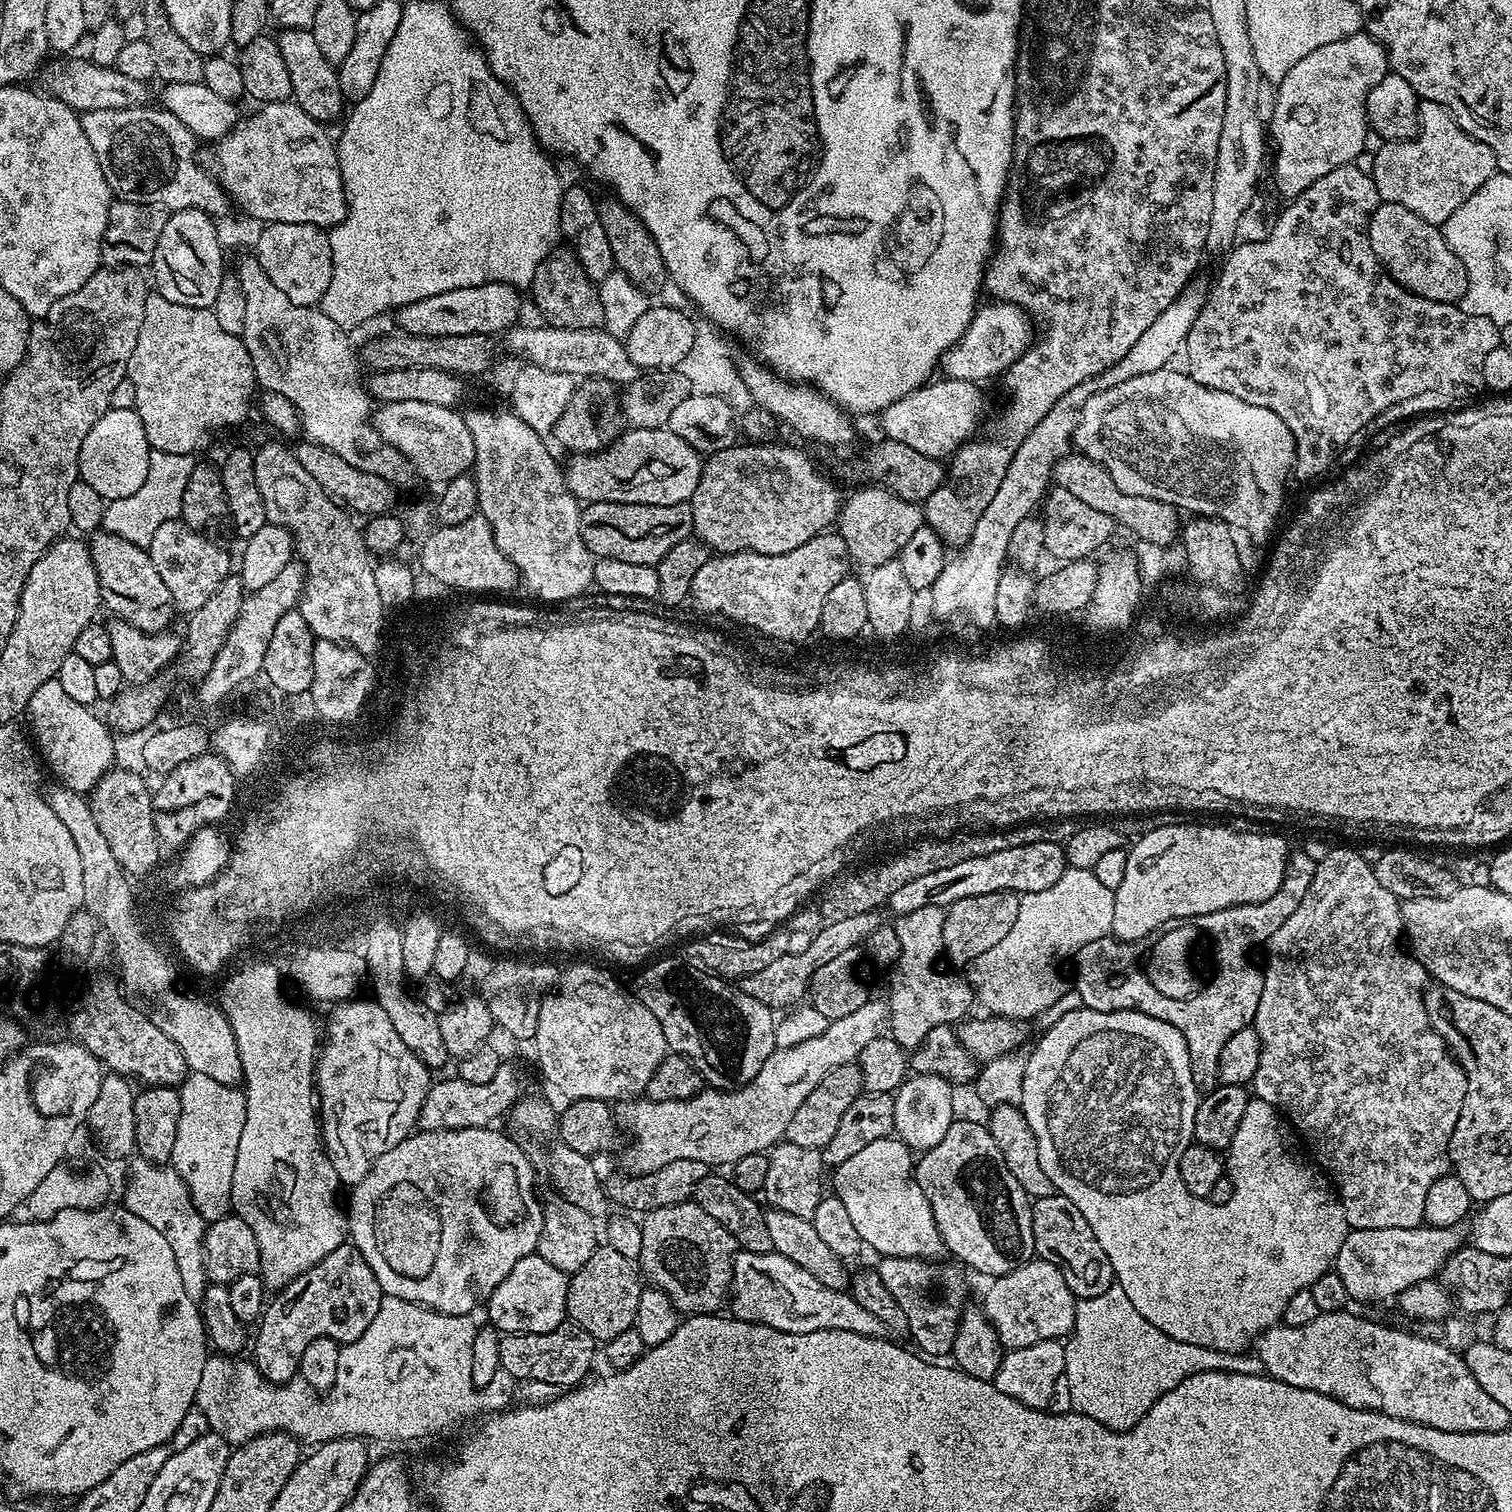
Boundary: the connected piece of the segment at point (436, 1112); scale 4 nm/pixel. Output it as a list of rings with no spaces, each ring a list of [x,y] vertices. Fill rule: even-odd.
[[[502,1062],[498,1066],[498,1074],[490,1078],[490,1082],[482,1082],[474,1086],[470,1082],[453,1078],[440,1080],[429,1087],[426,1102],[422,1102],[418,1128],[421,1132],[445,1132],[446,1130],[462,1130],[463,1128],[489,1127],[500,1115],[511,1113],[521,1099],[520,1072],[514,1065]]]

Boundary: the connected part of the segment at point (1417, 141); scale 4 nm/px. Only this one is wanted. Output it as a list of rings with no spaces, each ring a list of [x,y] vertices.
[[[1419,101],[1419,132],[1415,137],[1399,142],[1384,142],[1380,145],[1381,148],[1372,160],[1370,175],[1381,201],[1406,206],[1406,210],[1414,210],[1418,218],[1437,226],[1444,225],[1446,218],[1450,218],[1450,214],[1454,214],[1454,210],[1458,210],[1458,206],[1462,206],[1462,202],[1466,202],[1466,198],[1470,198],[1470,194],[1474,194],[1474,190],[1478,190],[1482,182],[1486,182],[1498,172],[1494,150],[1490,150],[1486,142],[1466,134],[1466,130],[1458,126],[1455,116],[1438,102]]]

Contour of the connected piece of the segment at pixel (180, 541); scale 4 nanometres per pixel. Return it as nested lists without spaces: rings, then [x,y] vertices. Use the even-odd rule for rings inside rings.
[[[179,519],[164,522],[154,534],[154,542],[150,545],[148,557],[154,562],[158,575],[162,577],[162,582],[166,582],[166,590],[170,590],[170,598],[176,604],[177,613],[191,614],[202,610],[202,606],[209,601],[210,596],[218,590],[220,583],[230,574],[231,566],[234,560],[228,557],[228,552],[218,545],[212,544],[212,540],[203,531],[195,528],[188,528]]]

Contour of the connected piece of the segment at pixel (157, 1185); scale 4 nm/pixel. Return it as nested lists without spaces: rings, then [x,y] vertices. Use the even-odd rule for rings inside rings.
[[[135,1155],[128,1164],[129,1182],[124,1190],[122,1206],[142,1222],[147,1222],[162,1238],[169,1243],[178,1265],[182,1286],[190,1302],[197,1306],[204,1300],[208,1285],[207,1272],[204,1266],[204,1233],[207,1223],[196,1211],[185,1183],[171,1165],[151,1164],[148,1160]]]

